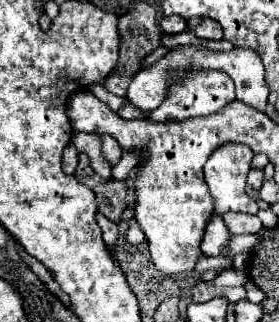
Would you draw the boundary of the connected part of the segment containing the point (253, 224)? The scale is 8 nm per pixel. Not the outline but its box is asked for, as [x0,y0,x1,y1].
[222,212,262,234]

